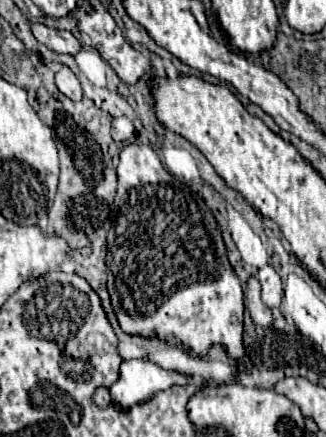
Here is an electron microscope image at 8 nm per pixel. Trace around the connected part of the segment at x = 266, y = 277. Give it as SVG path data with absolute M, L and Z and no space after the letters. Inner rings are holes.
M266 265L258 271L258 281L262 283L262 301L272 309L272 307L280 307L284 291L282 291L282 281L280 275L276 273L276 269L272 265Z

